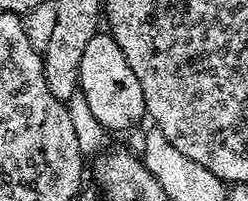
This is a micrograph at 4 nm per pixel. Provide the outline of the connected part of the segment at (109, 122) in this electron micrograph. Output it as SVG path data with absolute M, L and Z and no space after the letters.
M97 34L89 38L79 67L79 89L84 92L94 117L103 128L112 133L119 132L122 128L131 128L139 119L144 119L147 107L141 94L141 82L137 82L137 74L133 74L129 62L125 62L121 46L117 46L109 34Z

